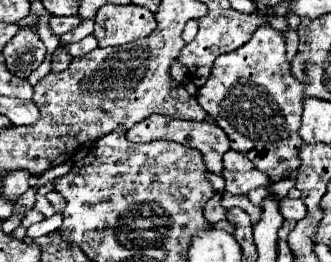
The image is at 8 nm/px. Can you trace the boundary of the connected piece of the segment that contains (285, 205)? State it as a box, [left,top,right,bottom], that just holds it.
[280,198,306,220]

